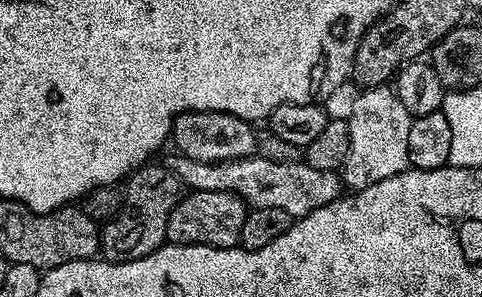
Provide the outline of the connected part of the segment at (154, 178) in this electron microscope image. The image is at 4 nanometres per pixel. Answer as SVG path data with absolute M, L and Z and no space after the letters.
M149 162L137 168L131 176L127 177L124 186L120 215L113 216L103 225L100 237L103 259L111 260L113 264L137 260L161 247L166 240L166 222L174 206L182 198L182 185L179 178L166 166L160 165L159 168L156 162Z

